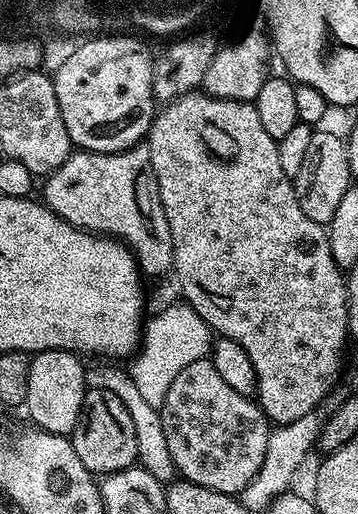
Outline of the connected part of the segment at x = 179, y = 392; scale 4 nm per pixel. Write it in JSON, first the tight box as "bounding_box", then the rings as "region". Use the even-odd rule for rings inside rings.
{"bounding_box":[159,359,270,495],"region":[[[211,359],[196,361],[182,368],[174,377],[159,412],[167,451],[183,480],[198,483],[210,491],[239,495],[254,475],[258,475],[258,467],[262,467],[262,459],[266,459],[270,422],[251,396],[234,391],[234,387],[226,384],[226,379],[218,375]]]}

